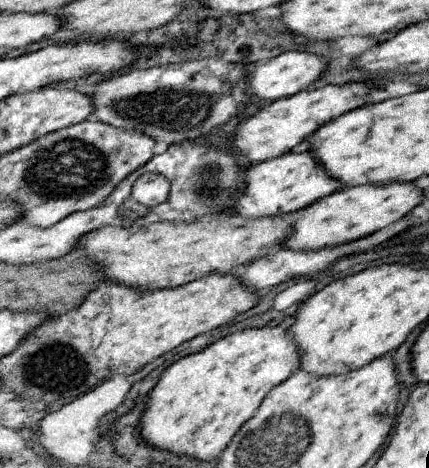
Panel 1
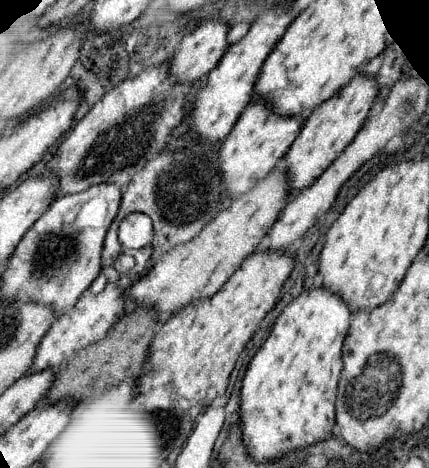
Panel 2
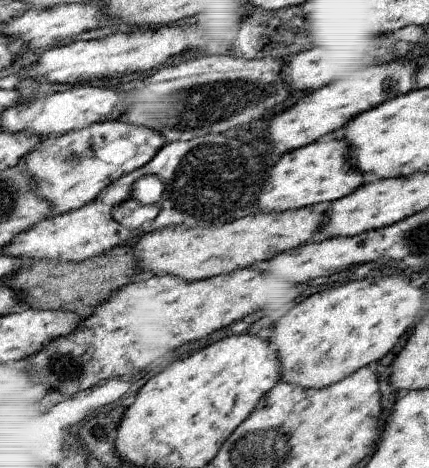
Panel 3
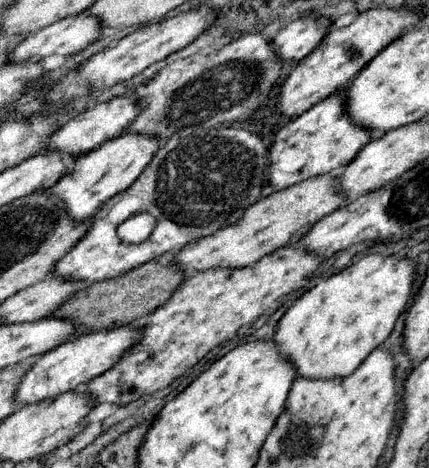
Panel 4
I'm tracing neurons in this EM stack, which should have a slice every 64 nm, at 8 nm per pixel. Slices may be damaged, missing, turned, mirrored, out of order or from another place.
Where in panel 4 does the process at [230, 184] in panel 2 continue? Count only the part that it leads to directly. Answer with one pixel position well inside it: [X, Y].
[322, 141]

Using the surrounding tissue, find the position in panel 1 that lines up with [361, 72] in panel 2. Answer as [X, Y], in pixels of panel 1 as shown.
[425, 176]

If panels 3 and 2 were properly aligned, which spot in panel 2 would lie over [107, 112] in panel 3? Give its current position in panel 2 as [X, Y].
[58, 188]

